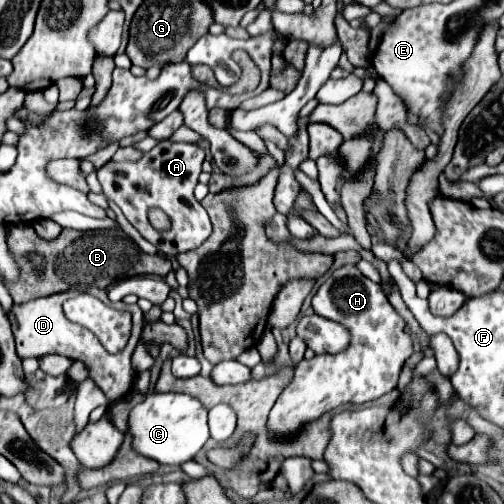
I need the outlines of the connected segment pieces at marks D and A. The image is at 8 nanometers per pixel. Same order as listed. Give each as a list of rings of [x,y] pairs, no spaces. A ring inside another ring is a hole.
[[[67,290],[67,292],[59,292],[59,294],[53,294],[53,296],[45,296],[45,298],[37,298],[37,300],[29,300],[25,304],[15,304],[13,306],[8,318],[11,322],[15,344],[17,344],[17,354],[19,354],[19,358],[39,358],[39,356],[45,356],[45,354],[63,354],[71,360],[83,362],[89,370],[89,378],[105,392],[105,396],[109,398],[109,406],[113,406],[125,394],[129,394],[129,390],[135,384],[131,354],[133,354],[135,344],[137,344],[137,340],[141,336],[141,330],[143,330],[143,312],[137,304],[131,306],[131,314],[133,314],[131,338],[121,352],[109,354],[107,350],[103,350],[99,338],[93,332],[89,332],[87,328],[83,328],[79,324],[73,324],[65,318],[61,304],[63,304],[63,300],[67,300],[73,294],[75,294],[75,290]]]
[[[163,140],[135,162],[109,160],[105,166],[99,168],[97,178],[103,186],[103,194],[123,210],[125,218],[139,230],[145,240],[155,244],[161,254],[175,256],[179,252],[197,248],[211,234],[211,220],[201,202],[193,196],[193,188],[197,186],[203,160],[205,150],[201,146]],[[149,208],[161,208],[169,216],[171,228],[165,232],[153,228],[147,216]]]

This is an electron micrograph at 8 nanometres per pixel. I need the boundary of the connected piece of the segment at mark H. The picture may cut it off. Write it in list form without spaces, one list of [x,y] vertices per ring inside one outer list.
[[[343,264],[331,272],[313,296],[313,310],[323,318],[345,324],[353,340],[341,354],[319,354],[297,364],[293,382],[281,392],[269,414],[269,434],[277,440],[293,436],[303,424],[341,404],[363,404],[391,392],[397,388],[403,362],[413,354],[413,340],[405,332],[403,318],[389,304],[381,284],[363,276],[355,264]]]

